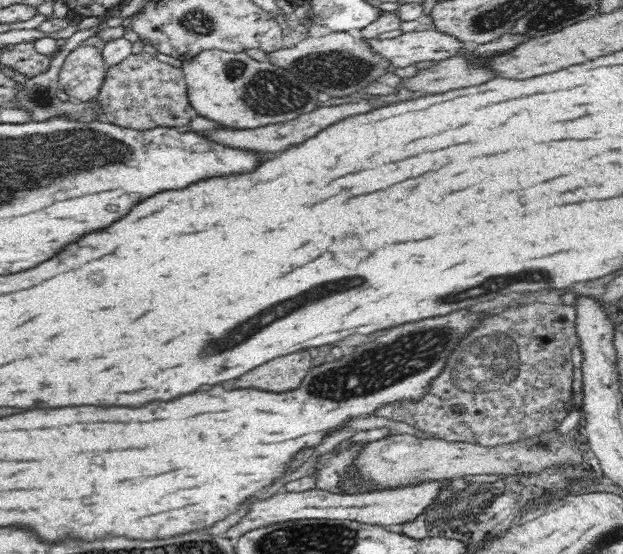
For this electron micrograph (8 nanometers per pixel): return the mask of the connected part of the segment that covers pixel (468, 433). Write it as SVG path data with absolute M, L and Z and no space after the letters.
M539 302L530 304L529 306L512 307L498 316L494 316L492 320L482 320L482 326L476 328L474 332L470 332L458 346L456 350L452 352L452 356L448 358L446 362L444 372L432 382L432 386L428 388L428 392L422 396L422 400L418 402L398 402L398 404L388 404L388 406L382 406L378 408L376 415L384 416L384 418L390 418L396 422L406 422L414 428L414 430L420 430L430 438L436 438L440 440L446 440L448 442L468 442L472 444L478 444L486 447L500 446L501 444L510 444L514 442L520 442L520 440L526 440L526 438L536 438L540 436L542 432L550 432L558 428L559 424L569 412L572 412L574 408L568 403L570 398L570 388L572 380L572 363L570 352L572 348L577 344L578 337L575 329L576 309L570 306L554 306L550 304L539 304Z

